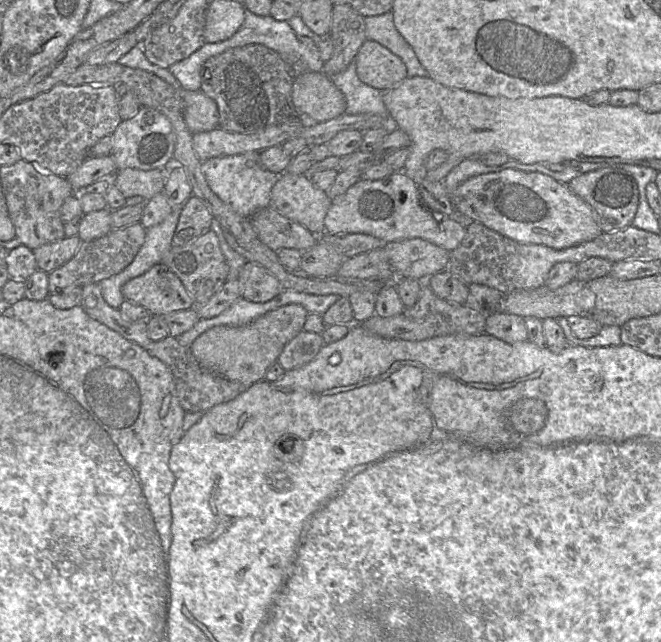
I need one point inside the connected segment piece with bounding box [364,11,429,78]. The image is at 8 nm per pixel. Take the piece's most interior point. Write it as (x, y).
(381, 28)

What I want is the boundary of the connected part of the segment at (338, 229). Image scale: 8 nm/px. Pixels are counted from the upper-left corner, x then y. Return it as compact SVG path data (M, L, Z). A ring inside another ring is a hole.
M395 171L380 180L360 179L344 194L331 200L324 230L331 235L368 234L383 243L421 238L448 252L456 249L466 235L466 229L453 218L434 213L424 206L417 188L417 177L409 177L404 171Z

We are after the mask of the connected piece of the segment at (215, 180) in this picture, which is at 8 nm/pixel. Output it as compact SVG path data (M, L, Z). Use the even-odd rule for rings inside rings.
M261 151L246 152L231 156L211 158L201 163L201 171L211 191L225 204L229 205L241 216L250 218L256 211L271 205L271 189L276 183L279 174L266 170L260 164L259 154Z

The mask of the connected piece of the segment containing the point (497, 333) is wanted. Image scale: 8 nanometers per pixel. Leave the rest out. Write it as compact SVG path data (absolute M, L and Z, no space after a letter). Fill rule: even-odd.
M488 314L484 333L510 344L528 340L524 318L512 314Z

